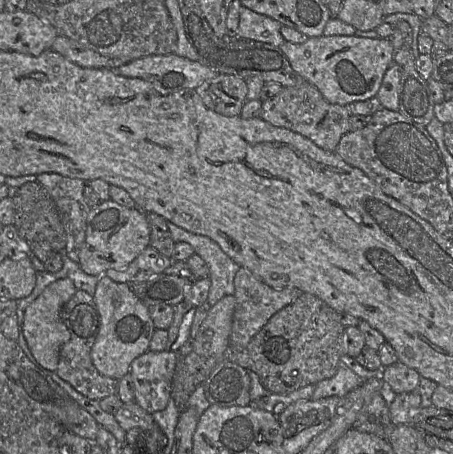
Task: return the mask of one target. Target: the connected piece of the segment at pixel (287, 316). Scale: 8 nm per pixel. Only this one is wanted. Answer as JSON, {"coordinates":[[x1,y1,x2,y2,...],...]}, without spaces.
{"coordinates":[[302,292,291,304,275,313,241,352,229,353,229,359,255,372,269,393,288,394,307,385,316,385,334,376,341,357,347,354,345,326,339,321,338,313,317,296]]}

